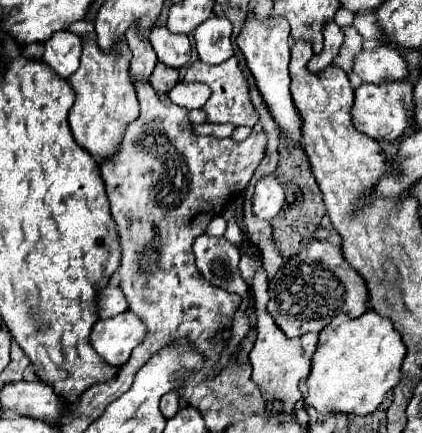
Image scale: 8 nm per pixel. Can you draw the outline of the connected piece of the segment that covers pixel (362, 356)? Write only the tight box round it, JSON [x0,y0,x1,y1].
[306,308,406,414]

